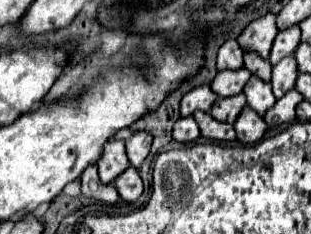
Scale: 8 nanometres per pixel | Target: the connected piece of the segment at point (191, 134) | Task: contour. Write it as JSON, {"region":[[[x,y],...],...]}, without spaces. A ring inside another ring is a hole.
{"region":[[[179,117],[173,125],[173,139],[179,143],[189,143],[189,141],[197,139],[199,135],[201,133],[199,133],[197,121],[193,117]]]}

